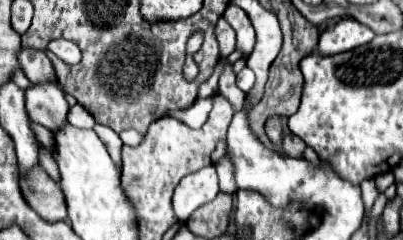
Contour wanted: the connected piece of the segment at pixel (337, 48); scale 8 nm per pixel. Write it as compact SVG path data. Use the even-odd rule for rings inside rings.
M347 17L321 33L317 51L321 55L337 55L343 51L351 51L363 43L369 43L373 37L375 33L367 25Z

